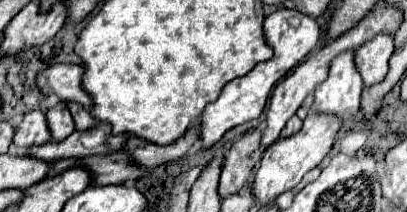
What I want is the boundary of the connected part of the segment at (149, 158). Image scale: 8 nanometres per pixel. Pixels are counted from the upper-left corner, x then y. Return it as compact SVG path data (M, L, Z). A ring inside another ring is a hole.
M194 124L192 128L188 128L188 132L176 140L174 144L168 146L160 146L160 144L152 144L146 142L142 138L130 138L128 144L124 146L124 150L130 152L132 160L144 168L156 168L160 164L168 164L172 160L182 158L194 144L198 144L198 124Z

